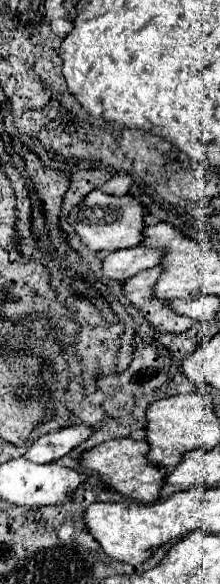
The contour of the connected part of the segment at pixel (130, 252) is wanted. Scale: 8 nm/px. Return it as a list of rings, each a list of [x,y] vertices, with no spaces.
[[[129,247],[121,251],[113,251],[101,261],[101,271],[107,279],[125,281],[129,275],[155,267],[161,259],[159,249],[141,249],[141,247]]]

